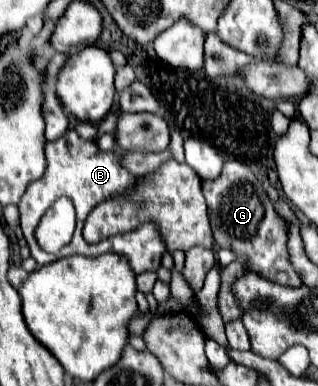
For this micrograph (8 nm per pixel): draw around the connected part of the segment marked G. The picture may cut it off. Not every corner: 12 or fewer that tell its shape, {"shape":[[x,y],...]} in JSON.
{"shape":[[226,162],[202,190],[220,270],[218,312],[242,318],[234,282],[248,272],[280,286],[302,280],[286,226],[260,180]]}

